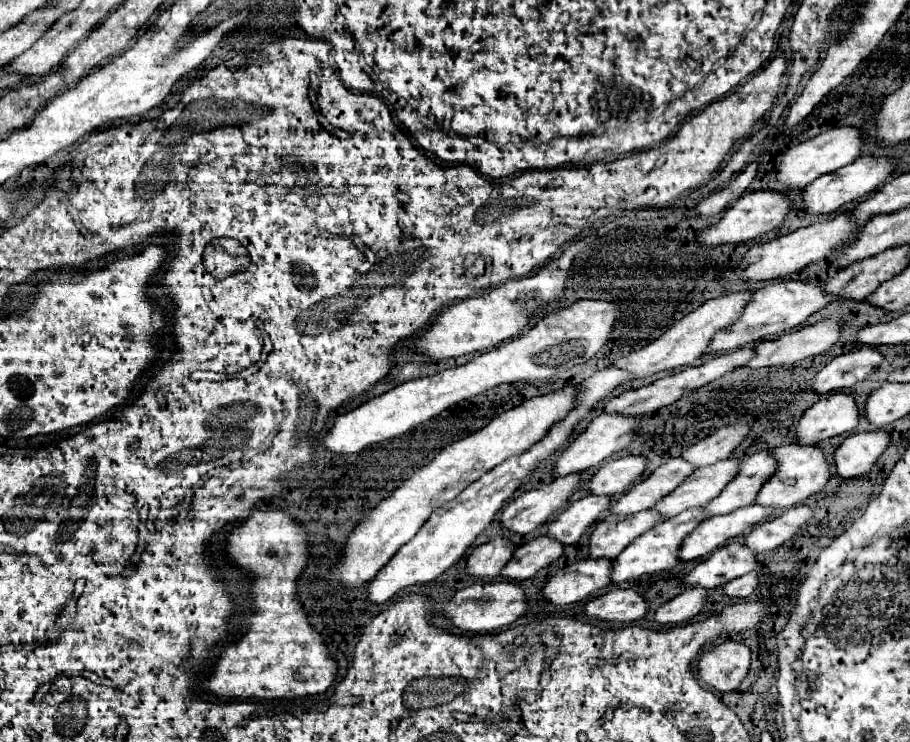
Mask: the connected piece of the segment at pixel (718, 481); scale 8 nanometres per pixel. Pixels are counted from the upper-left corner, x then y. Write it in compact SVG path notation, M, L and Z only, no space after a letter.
M724 459L716 461L714 465L696 469L680 487L676 487L676 491L672 491L672 495L668 495L668 499L656 503L654 509L666 517L674 517L678 511L686 511L688 507L710 503L736 477L738 471L738 459Z

